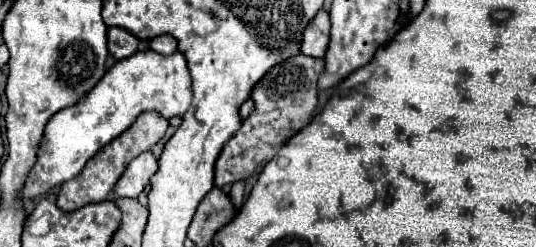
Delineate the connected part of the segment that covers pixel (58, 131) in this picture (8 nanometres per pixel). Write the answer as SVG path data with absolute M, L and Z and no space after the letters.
M145 50L115 62L105 72L105 78L101 78L101 82L97 82L81 102L77 102L77 106L53 114L47 122L45 138L41 138L41 146L37 150L37 162L21 188L21 196L39 198L55 186L75 178L97 150L125 132L145 110L157 110L165 118L183 116L191 104L191 96L191 74L179 52L161 56L153 50Z

